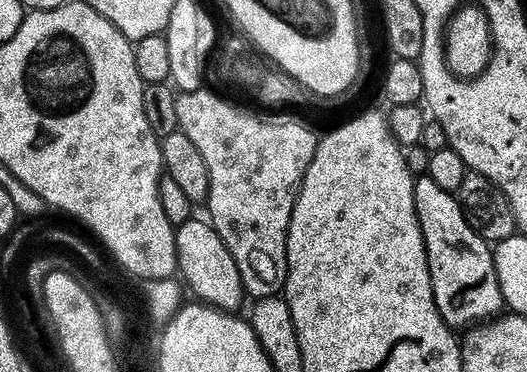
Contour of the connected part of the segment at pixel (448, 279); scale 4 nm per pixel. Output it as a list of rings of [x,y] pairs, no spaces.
[[[424,174],[415,178],[414,204],[426,246],[432,293],[442,320],[452,329],[469,329],[495,318],[504,304],[491,244],[483,241],[472,225],[468,225],[457,198],[440,189],[432,177]]]

